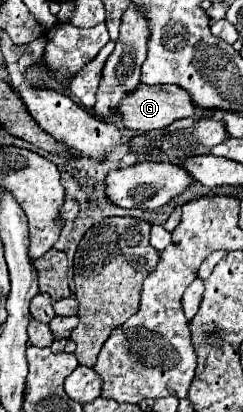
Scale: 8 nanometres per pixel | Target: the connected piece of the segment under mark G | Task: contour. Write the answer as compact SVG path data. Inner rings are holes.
M138 84L134 92L126 94L118 106L116 112L122 116L122 124L128 130L138 130L138 132L152 132L152 130L162 130L166 126L170 126L172 122L180 120L180 118L190 118L190 116L212 116L214 112L202 112L202 110L194 110L194 104L190 100L190 96L186 96L186 92L182 92L182 88L178 86L146 86L146 84Z

